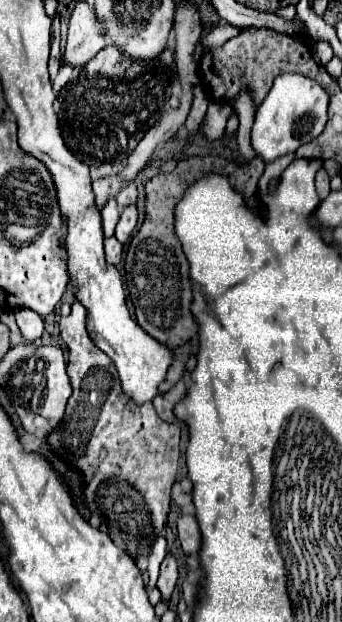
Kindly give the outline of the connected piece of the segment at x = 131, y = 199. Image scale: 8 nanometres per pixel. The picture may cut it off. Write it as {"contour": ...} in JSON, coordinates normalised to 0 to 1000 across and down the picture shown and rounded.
{"contour":[[[377,293],[371,299],[360,299],[336,318],[342,318],[348,334],[365,334],[365,331],[395,328],[395,322],[401,322],[401,302],[395,302],[395,296]]]}

